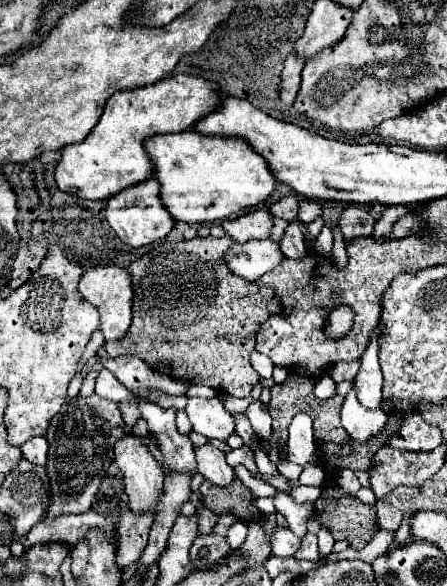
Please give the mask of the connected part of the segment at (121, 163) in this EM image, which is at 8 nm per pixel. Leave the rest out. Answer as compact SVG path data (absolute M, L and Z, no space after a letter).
M174 75L172 79L162 79L132 91L116 91L108 99L106 109L90 135L80 143L62 147L62 157L54 169L58 189L82 199L108 199L130 185L146 181L154 167L144 153L144 139L156 133L190 129L192 123L216 109L218 103L220 95L216 85L192 75Z

